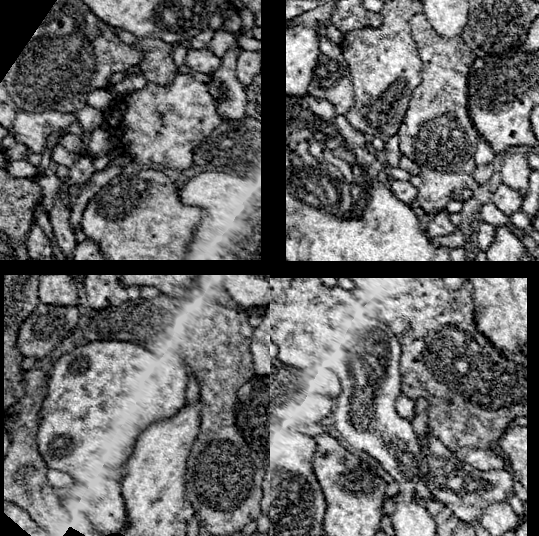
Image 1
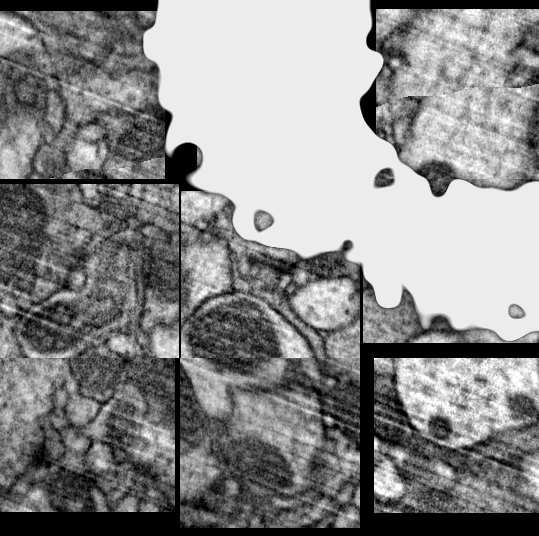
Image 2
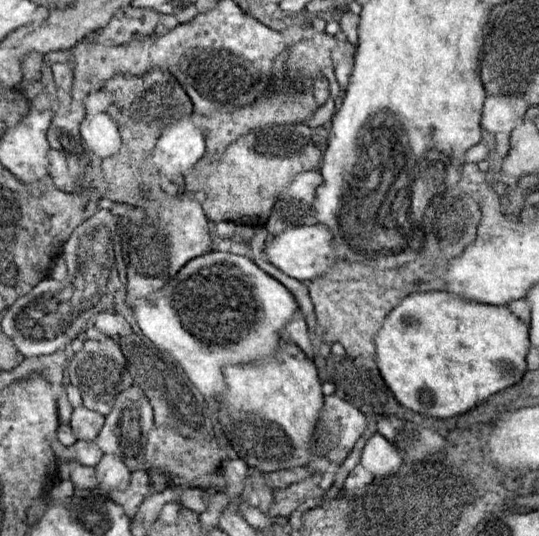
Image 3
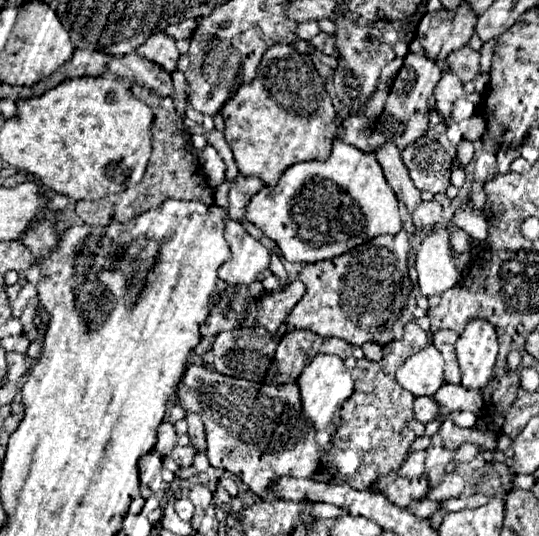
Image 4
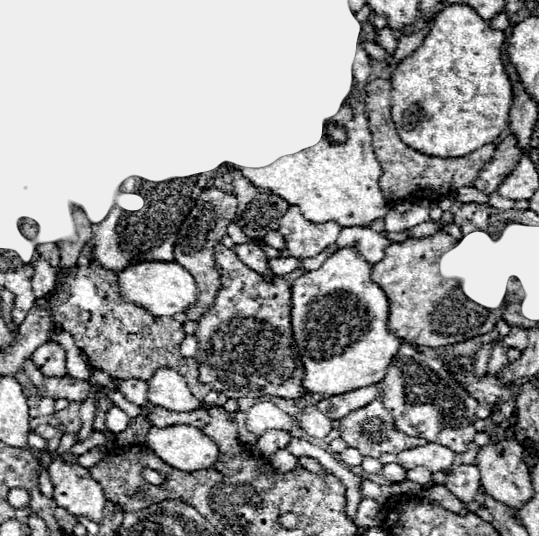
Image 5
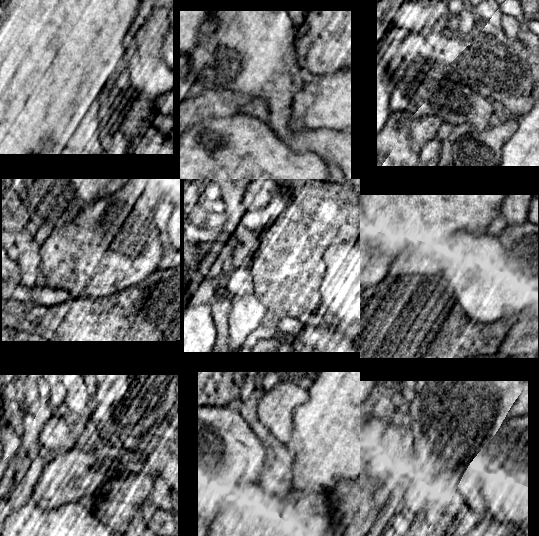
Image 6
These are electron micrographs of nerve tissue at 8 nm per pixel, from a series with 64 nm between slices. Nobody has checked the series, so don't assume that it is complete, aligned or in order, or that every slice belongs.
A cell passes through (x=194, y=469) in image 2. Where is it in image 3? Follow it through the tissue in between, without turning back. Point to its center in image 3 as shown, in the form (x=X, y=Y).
(x=179, y=456)

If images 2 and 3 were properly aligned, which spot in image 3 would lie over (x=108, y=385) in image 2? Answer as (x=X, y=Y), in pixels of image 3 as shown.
(x=111, y=395)

